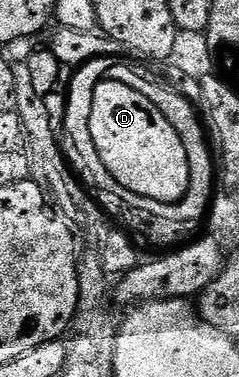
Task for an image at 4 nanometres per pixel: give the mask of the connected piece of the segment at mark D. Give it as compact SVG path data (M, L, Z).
M102 80L93 93L91 116L89 117L91 140L111 176L119 180L123 188L143 196L147 200L160 202L180 202L189 193L189 165L187 148L175 128L135 88Z

